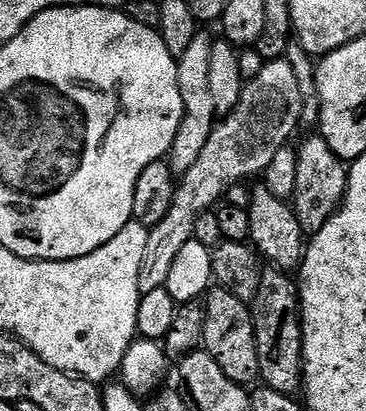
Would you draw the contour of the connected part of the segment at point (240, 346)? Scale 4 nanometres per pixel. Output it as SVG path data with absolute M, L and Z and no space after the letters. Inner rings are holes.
M217 285L209 288L205 301L206 320L202 347L213 357L216 365L224 369L229 379L243 385L250 385L253 379L259 378L260 357L256 353L256 333L248 304L240 301L236 293L228 293L228 289Z

